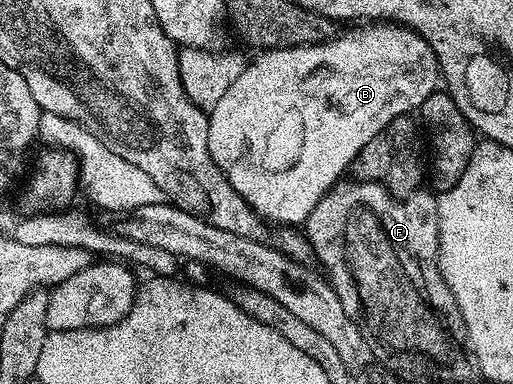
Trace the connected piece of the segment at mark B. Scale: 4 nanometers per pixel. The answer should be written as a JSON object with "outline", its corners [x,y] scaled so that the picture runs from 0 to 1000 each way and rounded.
{"outline":[[[717,55],[708,65],[694,65],[688,81],[657,89],[653,99],[639,102],[632,112],[596,115],[589,122],[534,125],[509,130],[499,156],[478,172],[464,211],[444,219],[441,242],[404,292],[405,302],[405,385],[409,409],[423,424],[444,464],[444,477],[489,536],[509,573],[532,570],[546,586],[593,586],[598,583],[612,534],[620,534],[626,518],[645,487],[665,474],[669,445],[676,448],[686,422],[698,409],[698,398],[713,378],[713,367],[737,357],[760,315],[768,315],[786,299],[803,299],[817,284],[825,266],[852,234],[854,208],[860,203],[858,167],[850,141],[838,128],[834,109],[813,81],[786,65],[758,65],[749,55]]]}

